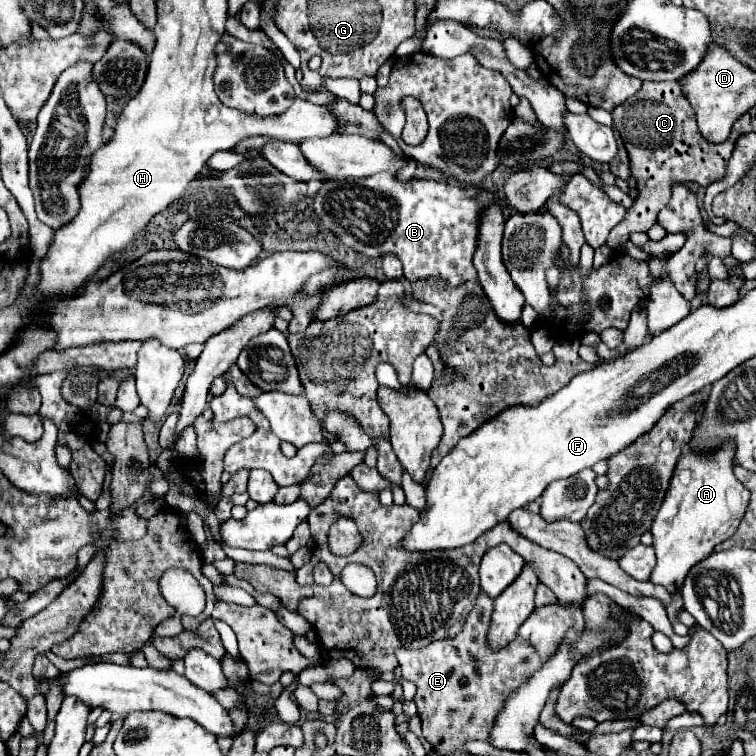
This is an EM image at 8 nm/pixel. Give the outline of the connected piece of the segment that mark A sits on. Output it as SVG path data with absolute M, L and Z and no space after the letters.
M723 443L713 455L687 451L681 455L671 485L653 519L651 535L657 553L657 565L649 577L653 585L663 585L669 593L677 593L693 565L701 563L715 545L729 539L749 503L749 491L733 475L733 445Z

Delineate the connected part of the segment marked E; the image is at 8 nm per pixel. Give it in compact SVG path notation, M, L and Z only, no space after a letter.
M481 593L457 637L433 641L423 649L401 647L395 651L403 679L417 687L415 703L423 723L423 735L437 751L451 751L471 739L489 741L495 715L505 699L543 663L533 645L521 637L497 653L491 651L487 647L491 611L493 601Z

